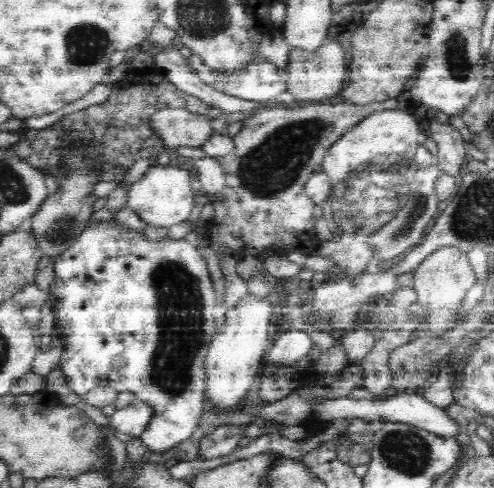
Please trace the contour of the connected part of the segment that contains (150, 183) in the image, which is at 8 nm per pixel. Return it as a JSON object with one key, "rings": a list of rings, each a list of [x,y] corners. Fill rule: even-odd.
{"rings":[[[150,166],[150,170],[144,174],[142,180],[134,182],[128,190],[128,201],[126,206],[135,214],[140,216],[144,223],[156,227],[165,227],[168,230],[171,226],[185,221],[191,221],[196,216],[191,177],[184,168],[174,166]]]}

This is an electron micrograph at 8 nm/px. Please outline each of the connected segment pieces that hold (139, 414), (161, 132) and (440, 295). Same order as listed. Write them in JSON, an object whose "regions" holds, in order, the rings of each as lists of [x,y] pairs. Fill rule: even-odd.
{"regions":[[[[136,399],[126,408],[115,409],[109,417],[110,426],[118,432],[139,437],[148,427],[152,416],[152,406]]],[[[162,108],[150,114],[147,122],[173,154],[180,147],[201,148],[212,136],[212,119],[184,108]]],[[[444,245],[429,254],[413,273],[413,282],[410,286],[417,292],[416,302],[424,308],[458,309],[468,290],[477,283],[466,253],[450,245]]]]}

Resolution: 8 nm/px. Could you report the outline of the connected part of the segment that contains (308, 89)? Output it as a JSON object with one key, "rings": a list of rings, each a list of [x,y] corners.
{"rings":[[[325,38],[313,53],[300,47],[290,48],[286,68],[288,80],[287,89],[298,102],[309,100],[333,100],[334,94],[342,90],[343,82],[346,82],[346,52],[339,40]]]}

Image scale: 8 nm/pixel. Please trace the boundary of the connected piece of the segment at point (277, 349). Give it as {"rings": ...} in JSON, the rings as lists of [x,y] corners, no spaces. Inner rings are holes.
{"rings":[[[290,328],[270,342],[267,348],[268,362],[274,365],[296,366],[298,360],[309,354],[312,344],[308,331]]]}

